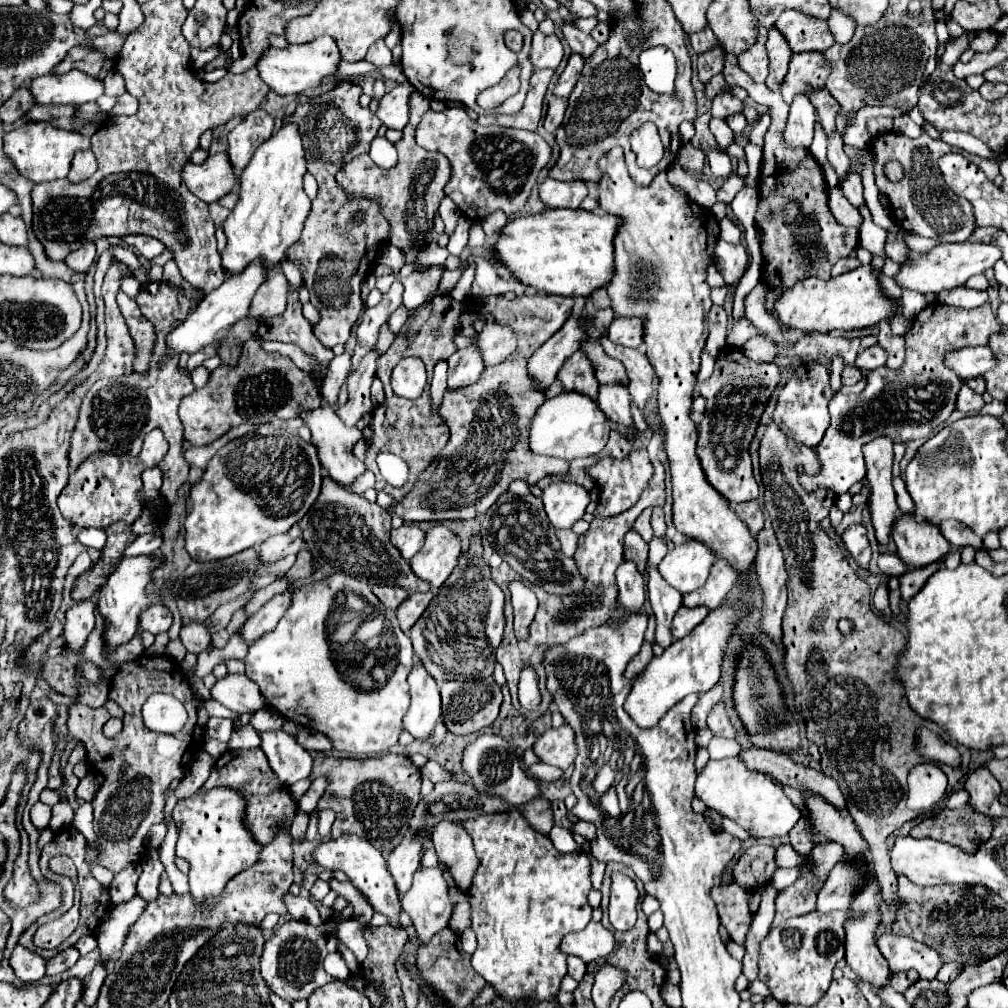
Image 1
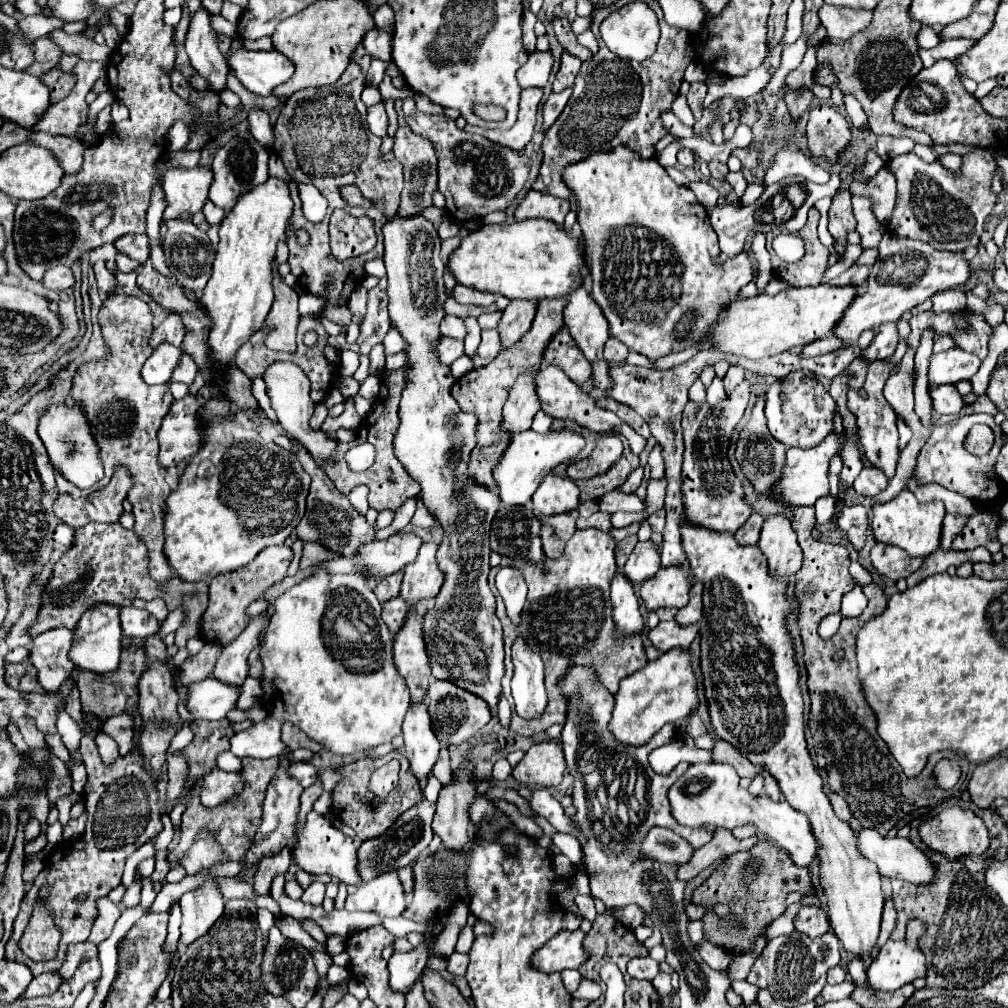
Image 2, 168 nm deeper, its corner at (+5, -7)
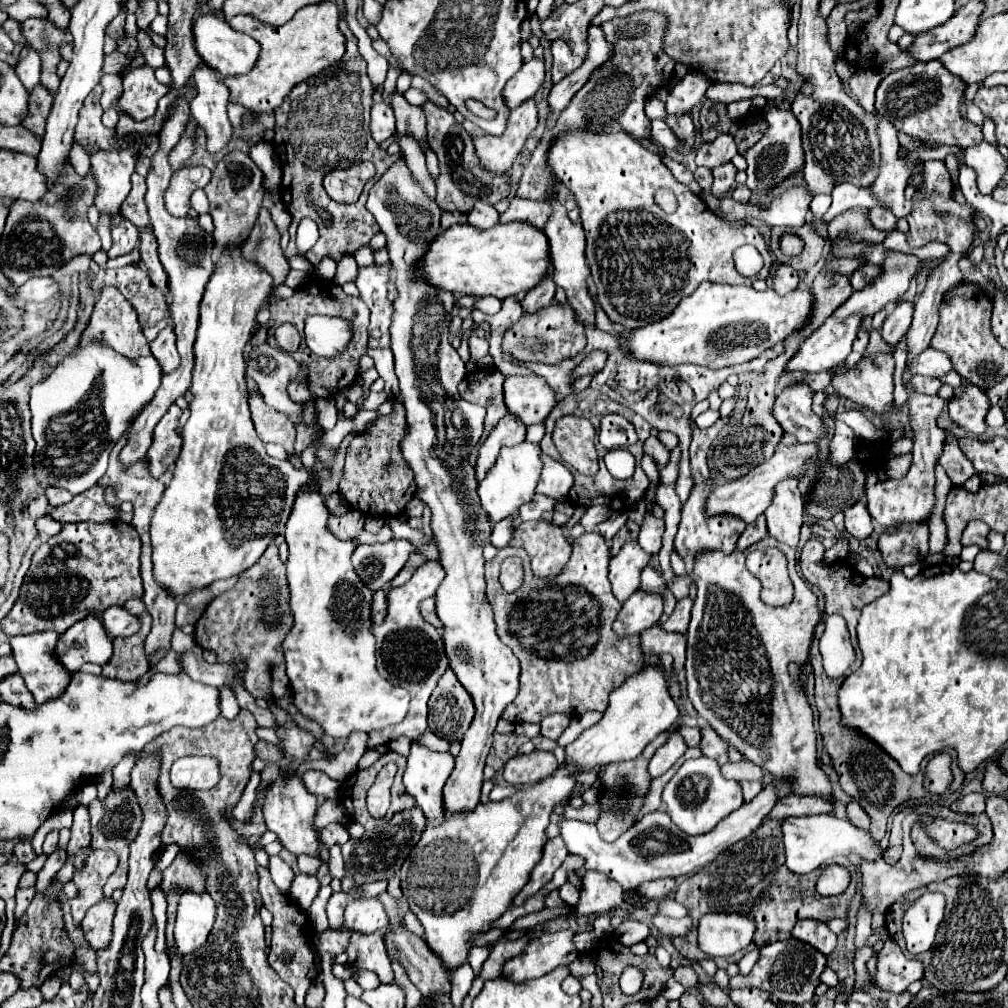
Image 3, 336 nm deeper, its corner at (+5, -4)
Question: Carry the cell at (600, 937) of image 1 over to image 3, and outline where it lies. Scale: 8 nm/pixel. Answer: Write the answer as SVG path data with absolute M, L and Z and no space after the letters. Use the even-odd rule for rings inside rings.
M571 928L541 934L531 940L519 956L507 960L503 976L513 982L525 982L545 976L559 966L567 966L571 958L575 960L581 956L573 944L573 936L575 932Z

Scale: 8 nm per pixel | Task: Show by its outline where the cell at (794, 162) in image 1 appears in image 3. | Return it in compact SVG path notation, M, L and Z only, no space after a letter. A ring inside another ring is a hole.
M807 222L807 224L803 224L801 228L795 228L793 232L795 232L795 234L799 234L801 238L805 238L805 250L803 250L803 254L801 254L801 256L797 256L797 258L787 258L787 256L783 256L783 254L779 252L779 248L777 248L779 228L777 228L777 226L771 230L771 240L769 240L771 252L775 254L775 258L777 258L779 262L789 264L789 266L793 266L795 270L811 270L811 268L819 262L819 258L823 256L825 238L817 232L815 222Z

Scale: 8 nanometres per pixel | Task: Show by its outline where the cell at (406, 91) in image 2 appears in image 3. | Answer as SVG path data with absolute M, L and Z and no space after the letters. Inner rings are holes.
M412 87L406 90L403 93L403 95L410 104L416 105L416 106L423 106L423 104L425 104L428 101L424 93Z

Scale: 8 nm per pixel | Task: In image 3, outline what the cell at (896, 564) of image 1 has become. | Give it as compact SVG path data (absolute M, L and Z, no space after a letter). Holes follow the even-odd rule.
M903 524L901 528L885 530L879 536L879 552L883 562L893 568L901 570L907 564L923 562L929 554L929 530L927 524Z

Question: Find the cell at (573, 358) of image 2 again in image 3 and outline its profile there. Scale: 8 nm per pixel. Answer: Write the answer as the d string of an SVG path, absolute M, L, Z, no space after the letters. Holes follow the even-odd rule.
M551 304L535 314L523 314L521 320L503 336L503 352L517 362L541 362L559 364L583 352L585 328L575 322L575 314L567 304Z

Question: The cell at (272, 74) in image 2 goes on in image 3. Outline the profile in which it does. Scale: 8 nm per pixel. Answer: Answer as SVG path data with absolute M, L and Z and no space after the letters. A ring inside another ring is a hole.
M203 14L201 18L197 18L197 22L193 24L193 36L195 36L195 48L201 60L223 76L241 76L245 72L251 72L253 64L257 64L257 56L261 52L261 46L257 44L257 40L233 30L217 14Z

